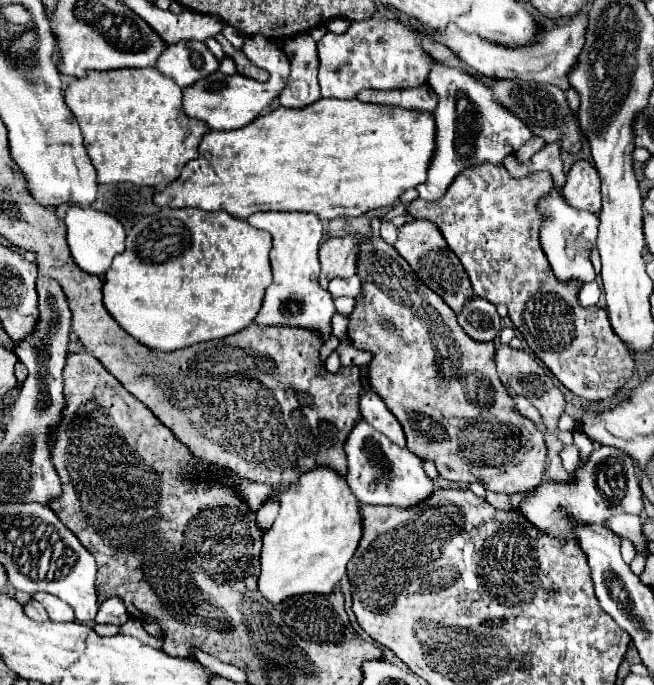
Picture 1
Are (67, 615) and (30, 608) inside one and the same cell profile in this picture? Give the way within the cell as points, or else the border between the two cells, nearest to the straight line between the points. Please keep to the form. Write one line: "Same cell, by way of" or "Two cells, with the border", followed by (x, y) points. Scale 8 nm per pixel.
Two cells, with the border (31, 598), (35, 599), (38, 603), (41, 603), (44, 606), (44, 609), (46, 609), (48, 615), (50, 616), (51, 622)

